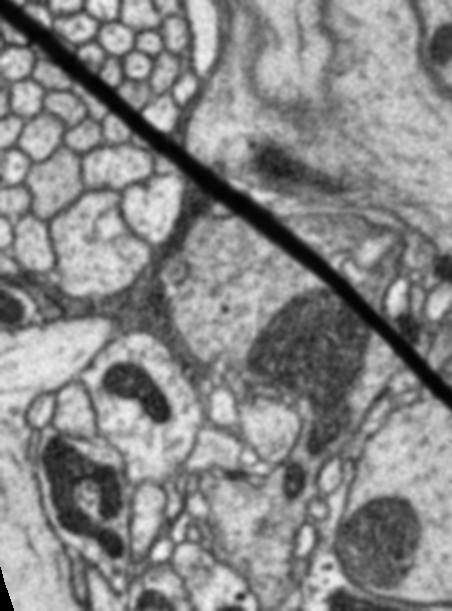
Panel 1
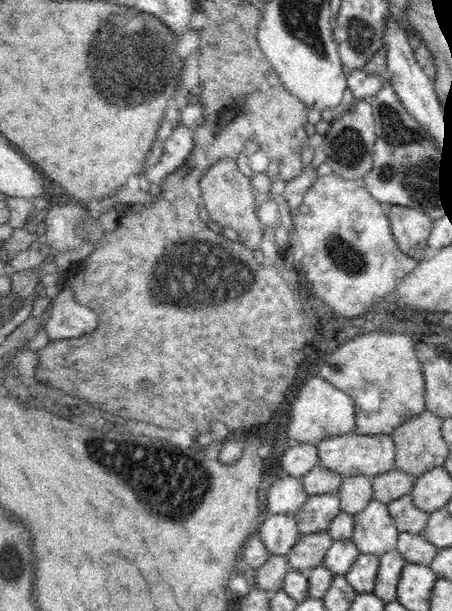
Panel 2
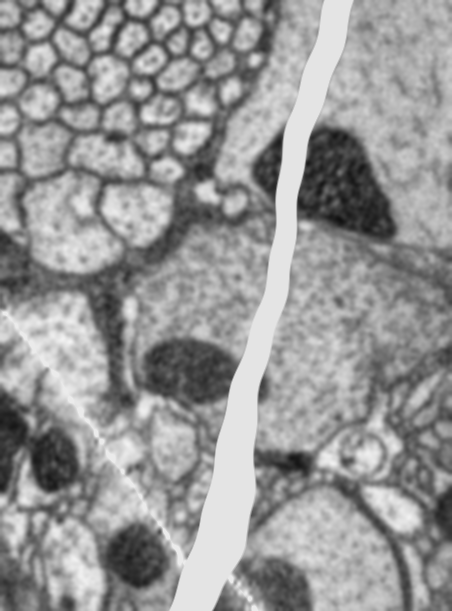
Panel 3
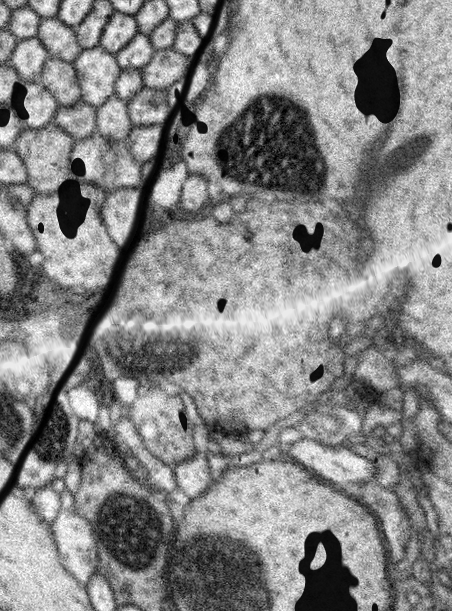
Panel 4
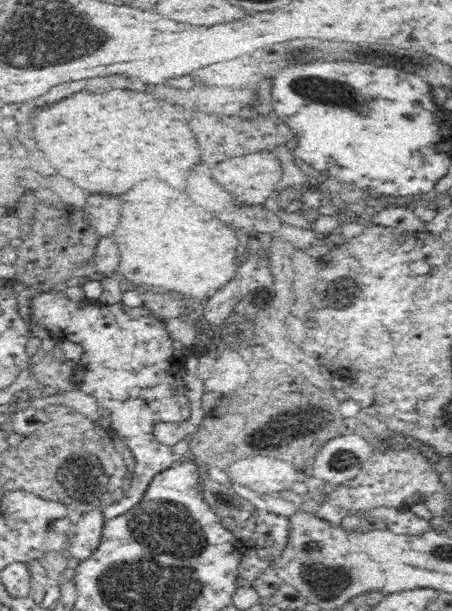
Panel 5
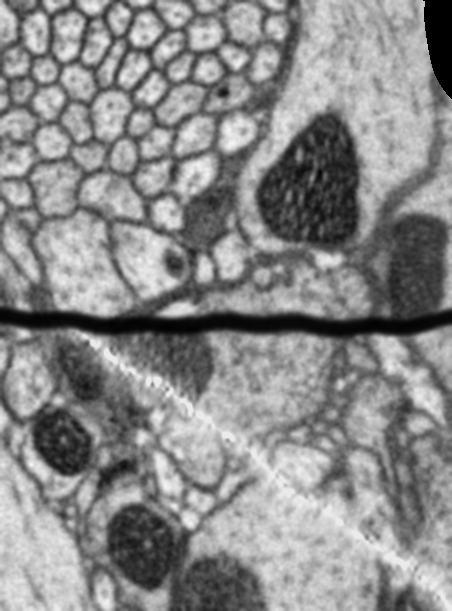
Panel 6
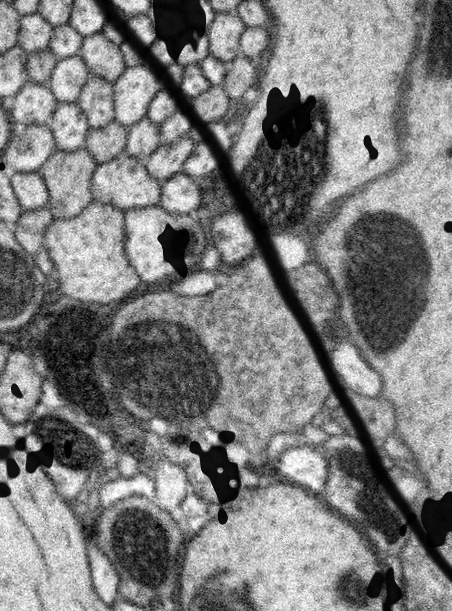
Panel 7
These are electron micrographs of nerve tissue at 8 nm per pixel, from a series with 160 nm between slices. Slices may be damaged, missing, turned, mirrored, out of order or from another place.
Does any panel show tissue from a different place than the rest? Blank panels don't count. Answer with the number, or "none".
5

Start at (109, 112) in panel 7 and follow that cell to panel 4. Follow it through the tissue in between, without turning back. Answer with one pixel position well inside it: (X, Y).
(61, 78)

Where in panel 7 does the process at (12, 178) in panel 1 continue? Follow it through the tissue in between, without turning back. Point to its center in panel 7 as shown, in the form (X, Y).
(28, 153)

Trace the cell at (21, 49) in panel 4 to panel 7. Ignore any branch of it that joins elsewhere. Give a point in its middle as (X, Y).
(70, 76)

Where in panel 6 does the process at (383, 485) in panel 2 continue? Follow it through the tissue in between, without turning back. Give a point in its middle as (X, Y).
(93, 155)

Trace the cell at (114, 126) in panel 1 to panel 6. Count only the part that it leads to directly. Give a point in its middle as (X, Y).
(123, 158)

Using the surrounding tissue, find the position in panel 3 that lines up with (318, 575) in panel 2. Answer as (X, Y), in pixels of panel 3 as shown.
(181, 43)

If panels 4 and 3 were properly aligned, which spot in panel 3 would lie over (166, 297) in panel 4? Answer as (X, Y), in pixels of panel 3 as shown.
(200, 320)

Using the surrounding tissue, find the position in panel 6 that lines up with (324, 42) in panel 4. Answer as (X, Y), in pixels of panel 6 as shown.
(381, 86)

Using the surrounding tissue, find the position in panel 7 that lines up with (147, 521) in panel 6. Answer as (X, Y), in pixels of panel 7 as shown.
(157, 525)

